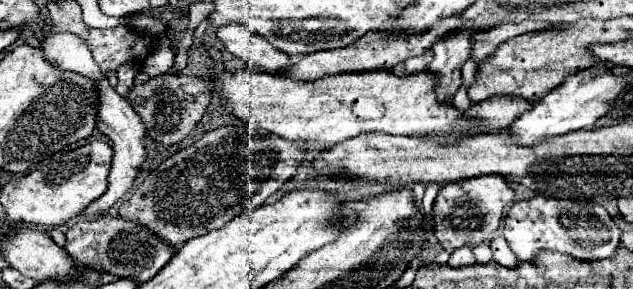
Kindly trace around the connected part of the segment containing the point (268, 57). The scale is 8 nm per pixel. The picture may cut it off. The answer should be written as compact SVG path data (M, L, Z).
M238 23L230 27L220 27L218 39L232 55L242 57L252 65L264 67L268 73L284 73L292 67L292 61L286 53L274 49L264 37L238 27Z

